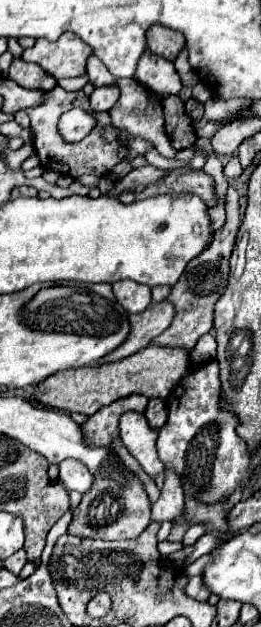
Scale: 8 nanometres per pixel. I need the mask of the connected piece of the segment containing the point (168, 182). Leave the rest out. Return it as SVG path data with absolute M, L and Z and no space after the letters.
M190 166L172 170L162 182L148 186L141 193L135 196L136 200L143 200L158 194L198 194L208 208L216 206L216 190L214 190L214 180L202 170L192 170Z

